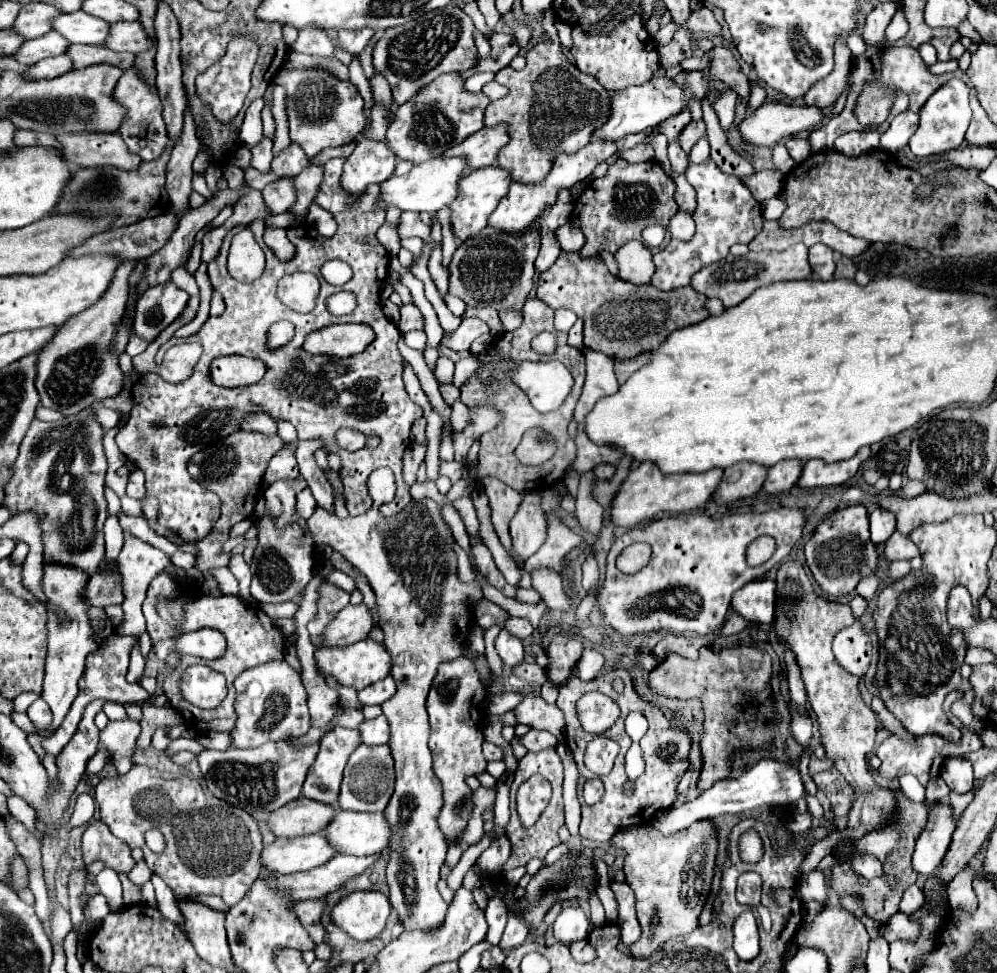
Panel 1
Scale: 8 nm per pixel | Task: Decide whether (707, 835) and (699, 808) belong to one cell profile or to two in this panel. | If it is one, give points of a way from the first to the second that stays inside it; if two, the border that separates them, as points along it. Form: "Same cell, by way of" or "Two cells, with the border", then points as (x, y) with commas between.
Two cells, with the border (647, 824), (656, 829), (656, 831), (659, 831), (663, 836), (670, 838), (682, 834), (694, 823), (712, 820)

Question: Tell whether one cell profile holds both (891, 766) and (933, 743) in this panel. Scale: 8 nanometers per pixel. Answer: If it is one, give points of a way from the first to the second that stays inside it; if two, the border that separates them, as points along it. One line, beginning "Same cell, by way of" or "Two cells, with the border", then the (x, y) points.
Same cell, by way of (915, 761)

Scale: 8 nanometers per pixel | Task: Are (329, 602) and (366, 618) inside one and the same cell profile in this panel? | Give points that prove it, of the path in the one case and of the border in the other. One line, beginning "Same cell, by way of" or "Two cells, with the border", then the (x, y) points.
Two cells, with the border (318, 646), (320, 636), (330, 624), (330, 621), (333, 621), (334, 617), (337, 617), (337, 614), (349, 604)

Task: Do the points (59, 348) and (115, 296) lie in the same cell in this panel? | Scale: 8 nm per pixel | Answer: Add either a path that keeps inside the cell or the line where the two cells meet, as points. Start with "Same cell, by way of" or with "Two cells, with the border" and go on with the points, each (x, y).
Same cell, by way of (74, 345)

